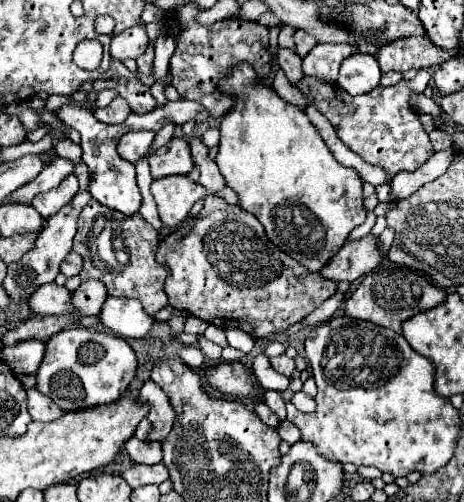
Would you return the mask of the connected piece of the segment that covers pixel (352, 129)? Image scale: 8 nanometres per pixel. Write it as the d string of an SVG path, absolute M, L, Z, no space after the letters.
M420 70L412 80L400 80L394 86L376 86L370 94L350 96L334 82L320 82L318 78L304 76L298 90L308 104L314 104L336 128L338 138L364 162L382 166L390 178L400 170L416 170L432 156L432 144L424 126L420 126L420 114L412 106L410 96L422 94L430 82L428 70Z

